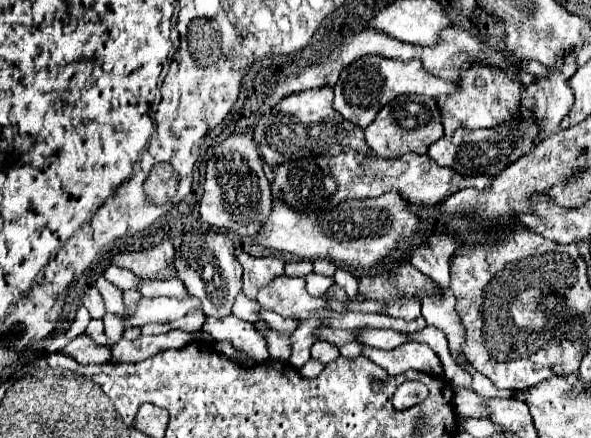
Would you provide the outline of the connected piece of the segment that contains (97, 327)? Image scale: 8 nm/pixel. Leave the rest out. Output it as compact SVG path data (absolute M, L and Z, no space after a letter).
M91 320L85 334L89 334L97 344L107 344L107 336L105 336L105 330L103 330L103 320Z

